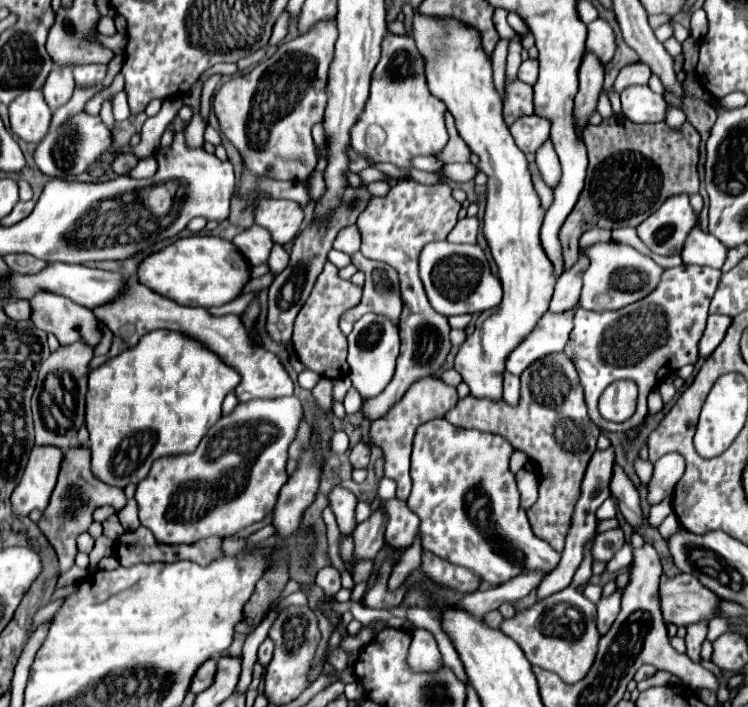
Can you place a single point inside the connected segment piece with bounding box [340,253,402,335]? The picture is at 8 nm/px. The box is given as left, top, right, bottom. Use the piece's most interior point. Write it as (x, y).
(381, 295)

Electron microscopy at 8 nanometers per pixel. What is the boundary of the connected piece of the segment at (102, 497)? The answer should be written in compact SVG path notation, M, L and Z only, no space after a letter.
M72 443L68 447L68 451L64 451L64 461L60 463L60 477L58 477L58 483L52 491L50 505L46 507L42 519L38 521L38 527L48 537L48 541L52 543L52 547L58 555L62 573L66 573L74 565L74 559L76 559L76 553L78 553L76 537L80 533L88 531L88 527L92 523L94 509L98 509L102 505L112 505L116 511L120 511L126 505L124 489L104 485L104 481L96 479L92 469L90 469L90 449L88 449L88 445Z

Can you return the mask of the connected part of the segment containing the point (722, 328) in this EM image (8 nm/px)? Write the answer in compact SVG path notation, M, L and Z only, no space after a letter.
M710 315L708 317L704 337L700 339L700 357L702 359L706 359L720 345L720 341L726 335L726 329L730 327L730 321L732 321L732 317L728 317L728 315Z

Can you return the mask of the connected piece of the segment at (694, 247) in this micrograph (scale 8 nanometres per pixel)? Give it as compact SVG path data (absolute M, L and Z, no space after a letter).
M696 227L682 251L684 263L694 263L694 265L708 265L714 269L722 269L724 261L728 257L728 247L722 245L716 237L706 235Z

